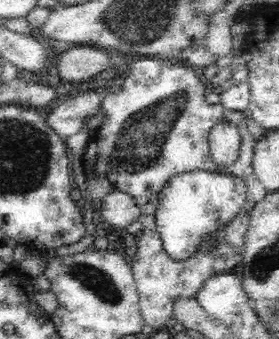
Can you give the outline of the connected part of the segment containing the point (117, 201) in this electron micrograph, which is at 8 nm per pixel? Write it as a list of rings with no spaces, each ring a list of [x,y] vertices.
[[[113,189],[101,199],[99,217],[115,230],[123,230],[140,220],[140,208],[129,193]]]

